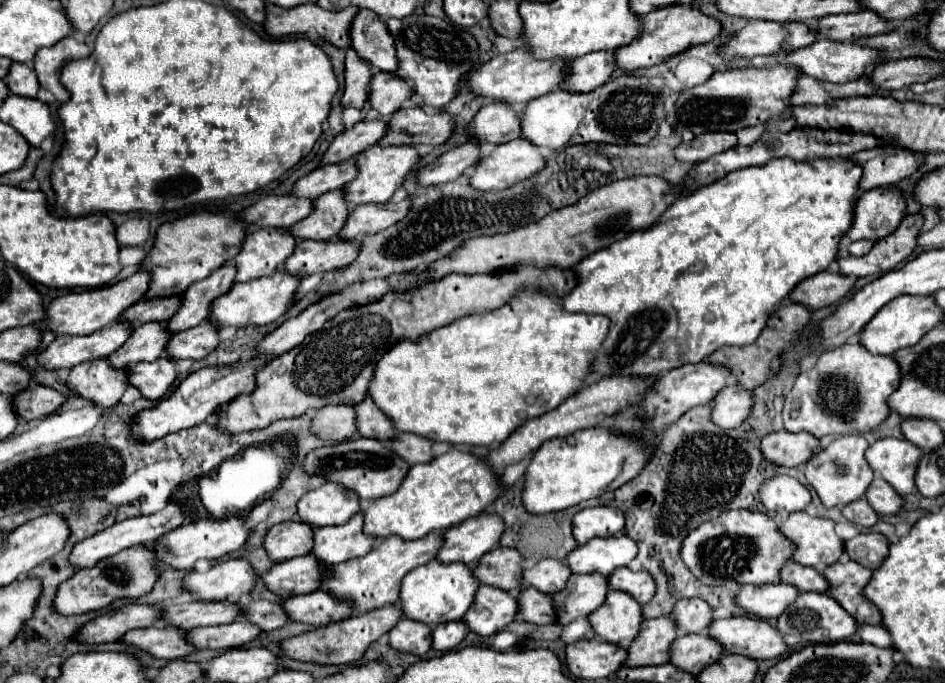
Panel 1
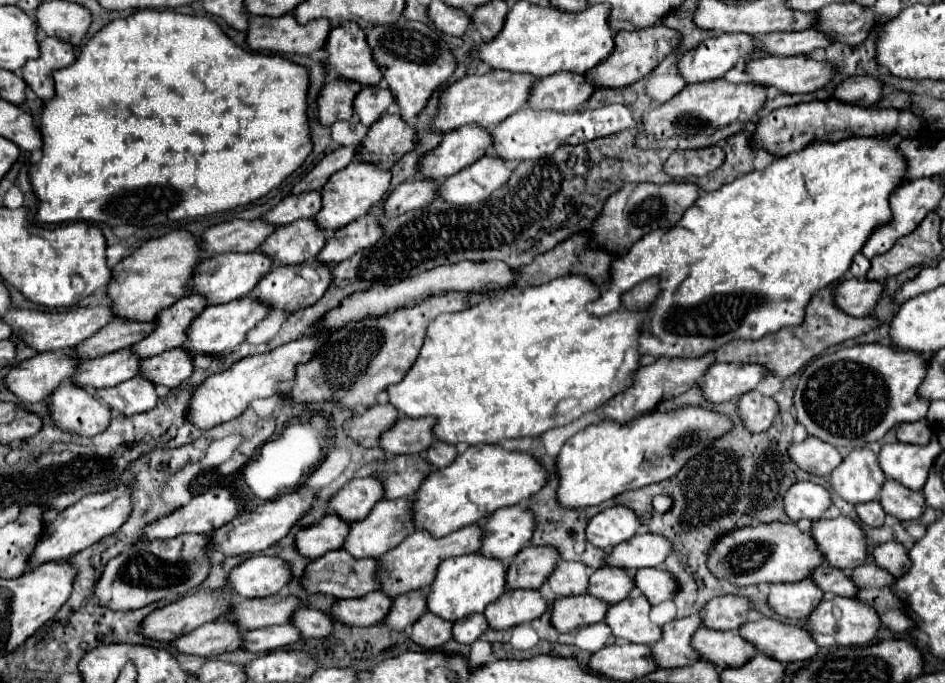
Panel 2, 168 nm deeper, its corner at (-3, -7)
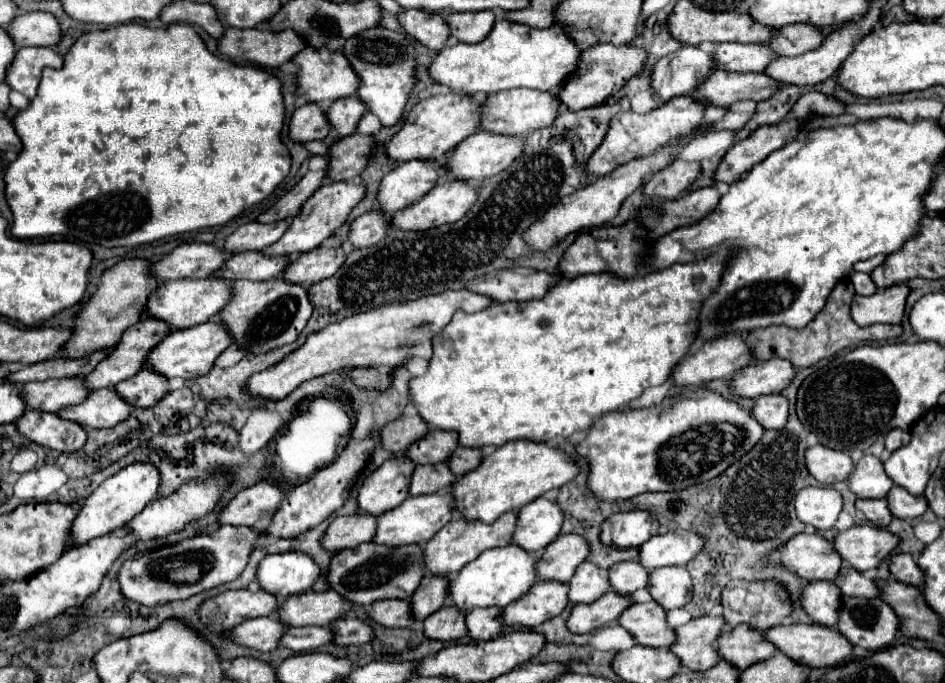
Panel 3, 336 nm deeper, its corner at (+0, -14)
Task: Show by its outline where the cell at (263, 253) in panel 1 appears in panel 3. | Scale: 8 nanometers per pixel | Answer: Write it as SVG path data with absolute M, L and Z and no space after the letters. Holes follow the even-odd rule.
M210 276L204 280L192 280L192 278L180 278L180 280L168 280L158 286L158 290L148 298L148 316L156 316L160 320L168 320L172 328L190 328L202 322L208 322L216 318L232 300L232 284L224 278Z

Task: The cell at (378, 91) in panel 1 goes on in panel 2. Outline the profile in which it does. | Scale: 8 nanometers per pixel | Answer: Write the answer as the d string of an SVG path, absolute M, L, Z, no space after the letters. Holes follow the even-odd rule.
M363 87L353 101L353 109L363 125L373 125L389 107L393 105L393 95L387 87Z

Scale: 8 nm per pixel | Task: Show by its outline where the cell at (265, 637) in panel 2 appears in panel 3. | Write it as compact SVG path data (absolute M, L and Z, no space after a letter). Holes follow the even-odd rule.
M308 626L308 628L288 628L278 646L280 648L290 648L294 652L308 652L308 650L316 650L322 644L332 640L332 632L330 628L322 628L322 626Z

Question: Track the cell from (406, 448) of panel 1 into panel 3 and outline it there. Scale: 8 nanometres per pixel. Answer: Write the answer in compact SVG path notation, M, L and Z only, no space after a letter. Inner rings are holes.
M458 446L452 456L448 458L448 468L454 476L462 476L464 472L470 472L472 468L476 468L476 464L480 462L482 454L480 450L476 448L464 448L464 446Z

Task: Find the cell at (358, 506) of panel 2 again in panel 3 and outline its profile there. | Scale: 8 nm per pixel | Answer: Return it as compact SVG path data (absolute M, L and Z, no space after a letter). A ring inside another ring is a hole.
M392 456L370 476L364 478L358 490L358 512L380 516L390 508L396 508L408 498L408 476L412 474L412 462Z

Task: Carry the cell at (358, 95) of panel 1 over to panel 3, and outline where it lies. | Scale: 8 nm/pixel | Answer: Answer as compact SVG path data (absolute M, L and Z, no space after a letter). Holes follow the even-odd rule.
M304 104L296 108L290 120L290 138L296 142L322 140L332 132L332 124L328 122L326 112L318 104Z

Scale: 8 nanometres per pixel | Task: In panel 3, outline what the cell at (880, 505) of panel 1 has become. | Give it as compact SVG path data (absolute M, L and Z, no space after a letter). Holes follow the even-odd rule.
M892 486L890 492L886 494L886 500L892 516L900 520L910 520L910 518L914 520L922 516L928 508L928 502L924 500L924 496L912 496L900 486Z

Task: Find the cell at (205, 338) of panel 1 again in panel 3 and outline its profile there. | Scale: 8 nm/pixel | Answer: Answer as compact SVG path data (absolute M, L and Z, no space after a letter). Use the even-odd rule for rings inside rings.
M144 366L144 370L140 370L136 376L122 380L116 386L116 392L120 392L120 396L124 396L132 406L148 408L160 402L168 392L168 378Z

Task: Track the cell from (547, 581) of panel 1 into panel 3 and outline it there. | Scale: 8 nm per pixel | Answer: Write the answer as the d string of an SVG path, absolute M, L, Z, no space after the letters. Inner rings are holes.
M582 562L576 568L572 580L568 582L568 598L572 604L594 602L608 588L610 588L610 584L606 578L606 570L600 570L590 562Z

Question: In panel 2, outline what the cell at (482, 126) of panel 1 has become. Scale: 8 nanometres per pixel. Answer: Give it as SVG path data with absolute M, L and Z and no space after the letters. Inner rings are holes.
M465 125L463 129L443 135L441 143L427 151L419 159L419 175L433 181L443 181L459 169L475 163L491 149L491 135L477 125Z

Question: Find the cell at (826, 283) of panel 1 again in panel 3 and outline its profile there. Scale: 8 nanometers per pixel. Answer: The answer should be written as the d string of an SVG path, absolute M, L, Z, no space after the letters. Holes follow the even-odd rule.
M894 284L890 288L878 290L872 296L854 296L850 316L858 326L870 326L876 322L882 324L900 324L904 314L904 304L908 296L906 284Z

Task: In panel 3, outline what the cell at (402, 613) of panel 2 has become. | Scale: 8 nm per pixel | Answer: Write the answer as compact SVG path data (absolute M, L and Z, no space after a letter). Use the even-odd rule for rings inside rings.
M424 576L420 586L410 598L410 612L420 622L440 610L444 606L444 584L448 584L448 578L436 580L436 576Z

